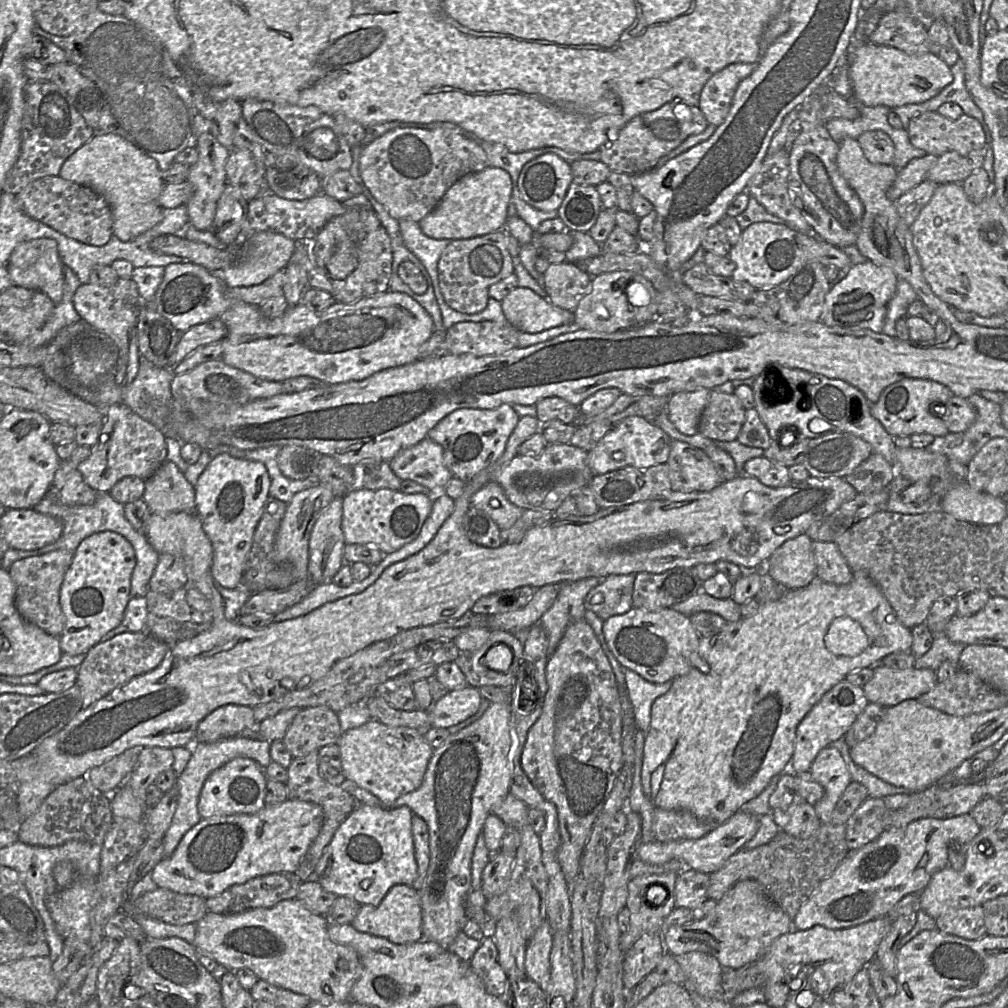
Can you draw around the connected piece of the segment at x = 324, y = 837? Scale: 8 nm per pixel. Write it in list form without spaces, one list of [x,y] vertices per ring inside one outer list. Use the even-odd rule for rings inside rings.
[[[317,750],[309,753],[305,757],[292,758],[292,762],[286,769],[288,776],[287,782],[285,783],[287,787],[287,797],[289,799],[317,804],[323,811],[323,824],[321,830],[302,857],[298,868],[294,872],[301,882],[305,882],[308,876],[315,871],[320,858],[338,827],[356,809],[356,807],[360,805],[353,796],[342,790],[340,786],[332,785],[320,776],[317,758]]]

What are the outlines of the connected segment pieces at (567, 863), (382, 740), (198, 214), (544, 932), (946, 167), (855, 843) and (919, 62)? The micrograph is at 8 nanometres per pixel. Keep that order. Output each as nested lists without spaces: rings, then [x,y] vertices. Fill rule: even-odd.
[[[585,619],[568,626],[557,648],[549,656],[546,682],[542,712],[528,732],[521,765],[532,784],[556,807],[560,834],[558,861],[566,882],[571,884],[579,873],[581,854],[592,825],[624,764],[623,719],[616,677],[592,627]]]
[[[370,719],[359,727],[342,732],[337,745],[340,748],[345,778],[376,796],[385,808],[391,808],[399,797],[421,786],[434,751],[424,739],[423,731],[408,727],[390,727],[375,719]]]
[[[210,133],[202,134],[196,141],[195,146],[198,151],[198,160],[190,166],[187,181],[193,185],[193,195],[185,204],[189,215],[189,225],[197,230],[210,230],[215,218],[217,203],[226,185],[227,177],[225,166],[230,150],[221,145]]]
[[[544,921],[526,946],[525,970],[527,976],[543,991],[547,990],[551,976],[550,952],[553,935],[549,922]]]
[[[986,146],[968,154],[952,151],[938,156],[937,162],[927,172],[926,179],[937,184],[961,183],[975,170],[983,167]]]
[[[867,798],[846,822],[846,843],[855,850],[877,838],[884,830],[889,809],[883,798]]]
[[[853,42],[845,57],[845,63],[855,101],[867,107],[882,105],[895,108],[923,103],[939,94],[953,81],[950,67],[936,54],[909,55],[893,47],[869,42]]]

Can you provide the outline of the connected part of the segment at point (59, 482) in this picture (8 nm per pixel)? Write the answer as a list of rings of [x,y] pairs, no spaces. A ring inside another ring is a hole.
[[[61,461],[50,484],[46,498],[58,501],[66,506],[91,505],[96,500],[96,493],[84,480],[82,474]]]

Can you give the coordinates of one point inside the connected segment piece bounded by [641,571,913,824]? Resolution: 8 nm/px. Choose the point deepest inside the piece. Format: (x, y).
(715, 741)

